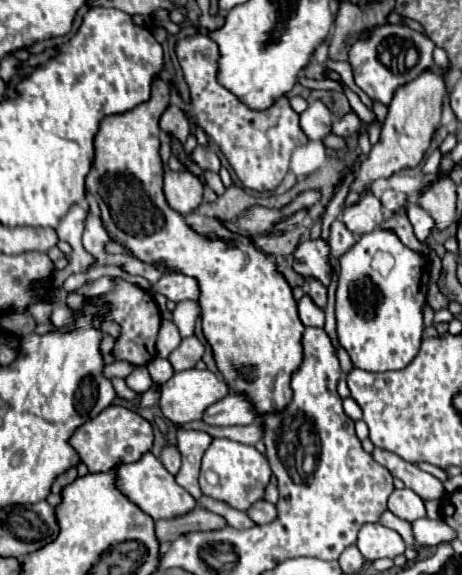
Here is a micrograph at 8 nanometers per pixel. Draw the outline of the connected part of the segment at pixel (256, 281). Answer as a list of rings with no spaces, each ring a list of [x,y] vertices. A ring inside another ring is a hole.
[[[157,76],[151,84],[151,98],[133,110],[123,114],[105,116],[95,134],[95,158],[93,166],[85,178],[87,192],[97,196],[101,208],[101,220],[105,230],[113,240],[127,244],[135,258],[151,264],[151,260],[163,260],[169,270],[179,270],[187,276],[197,278],[201,296],[201,320],[203,334],[213,348],[217,368],[229,386],[229,390],[249,396],[253,410],[257,414],[275,414],[289,406],[293,390],[291,376],[301,366],[303,344],[301,336],[305,332],[303,322],[297,314],[297,302],[293,298],[291,286],[277,272],[277,266],[269,262],[267,254],[253,248],[247,240],[207,240],[205,236],[191,230],[183,216],[175,212],[163,196],[163,162],[159,158],[159,116],[169,106],[169,86]]]

